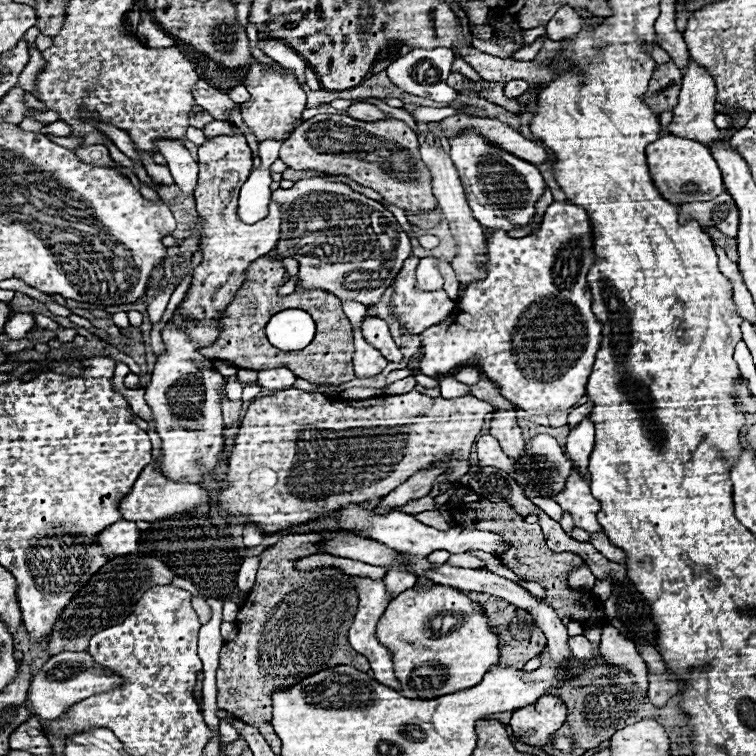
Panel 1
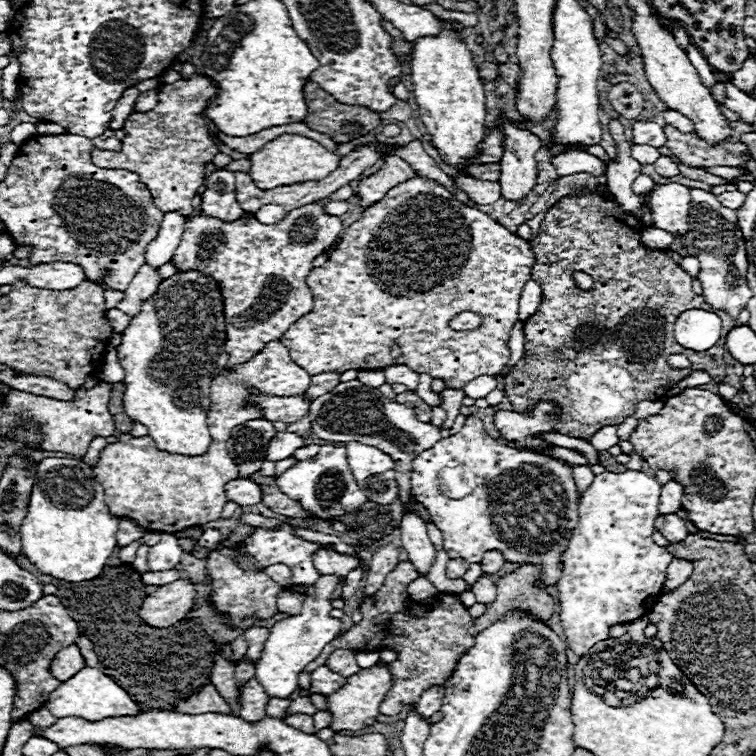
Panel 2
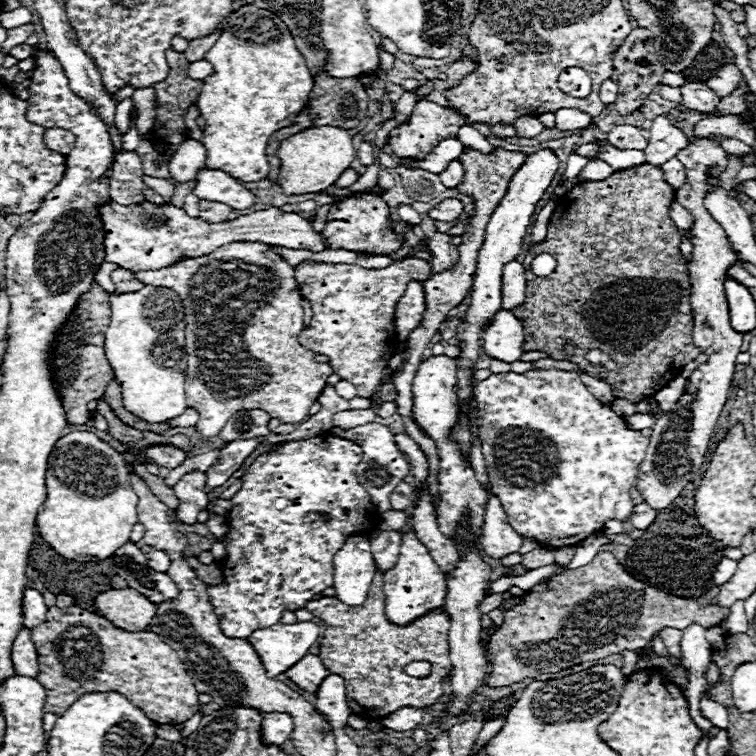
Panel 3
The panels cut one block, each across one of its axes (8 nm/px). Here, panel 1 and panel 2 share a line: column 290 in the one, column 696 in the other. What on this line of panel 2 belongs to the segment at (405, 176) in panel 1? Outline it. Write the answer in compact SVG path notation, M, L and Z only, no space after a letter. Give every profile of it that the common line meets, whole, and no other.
M664 126L666 148L690 168L712 166L746 166L750 150L742 142L720 142L716 146L702 140L696 132L684 134L674 126Z

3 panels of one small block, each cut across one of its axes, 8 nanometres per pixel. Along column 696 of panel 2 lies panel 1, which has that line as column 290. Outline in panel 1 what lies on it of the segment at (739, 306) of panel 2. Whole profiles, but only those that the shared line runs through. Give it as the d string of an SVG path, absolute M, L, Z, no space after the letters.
M318 176L300 180L288 190L276 190L272 194L272 200L280 204L280 216L282 216L280 240L272 250L272 256L298 260L298 274L294 276L294 282L304 290L310 288L324 290L334 294L342 302L356 300L364 306L370 306L380 300L384 290L396 278L396 272L400 272L404 260L412 254L410 238L400 228L394 214L388 212L380 202L370 200L358 192L352 192L342 182L326 182L324 178Z

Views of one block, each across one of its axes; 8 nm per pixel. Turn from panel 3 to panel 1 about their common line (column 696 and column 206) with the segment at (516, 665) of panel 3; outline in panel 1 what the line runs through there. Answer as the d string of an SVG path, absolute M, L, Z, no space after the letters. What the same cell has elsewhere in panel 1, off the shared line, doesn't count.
M192 596L191 605L197 615L200 616L200 622L202 622L202 624L206 624L206 622L210 620L210 608L208 608L205 598Z

